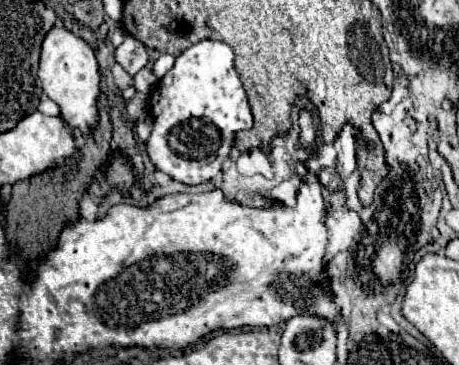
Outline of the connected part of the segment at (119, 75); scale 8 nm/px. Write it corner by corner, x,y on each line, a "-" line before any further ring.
118,62
112,66
112,74
114,74
114,82
116,82
116,86
118,86
120,90
124,90
126,86
132,84
132,78
124,72
124,68
122,68

